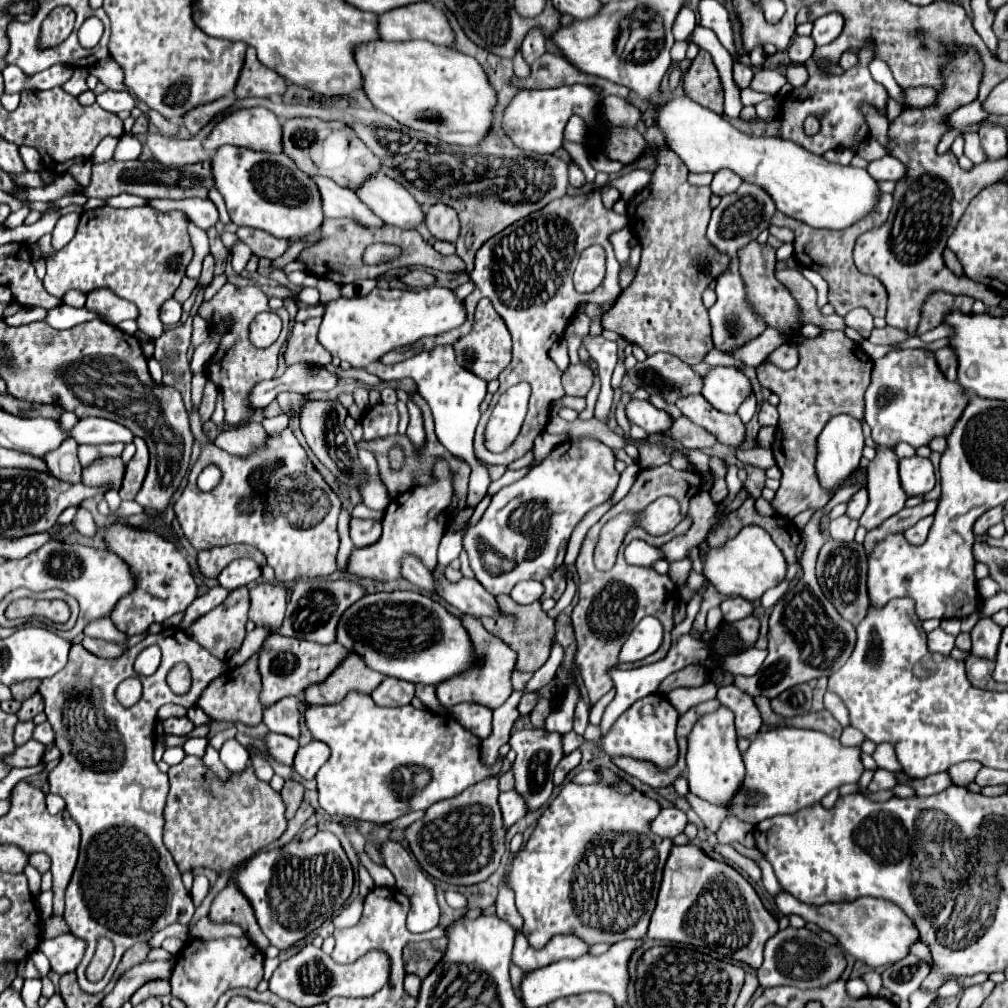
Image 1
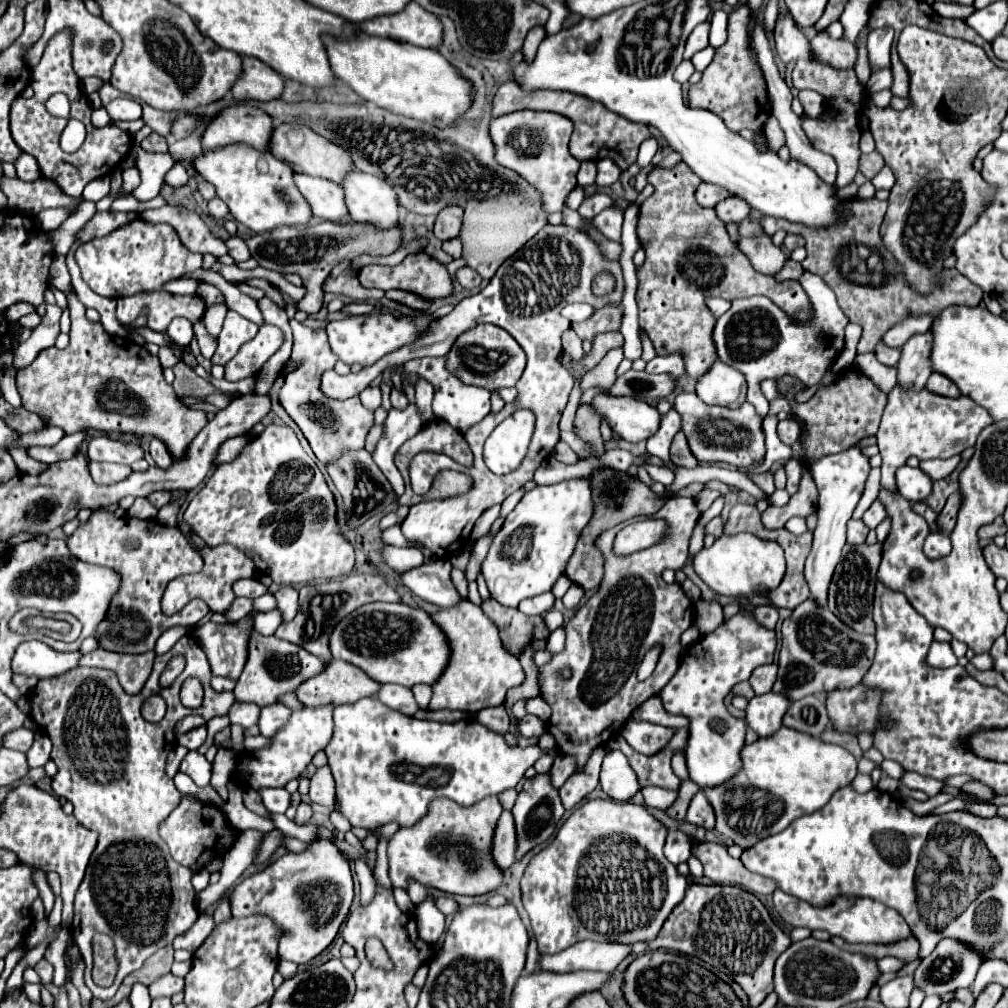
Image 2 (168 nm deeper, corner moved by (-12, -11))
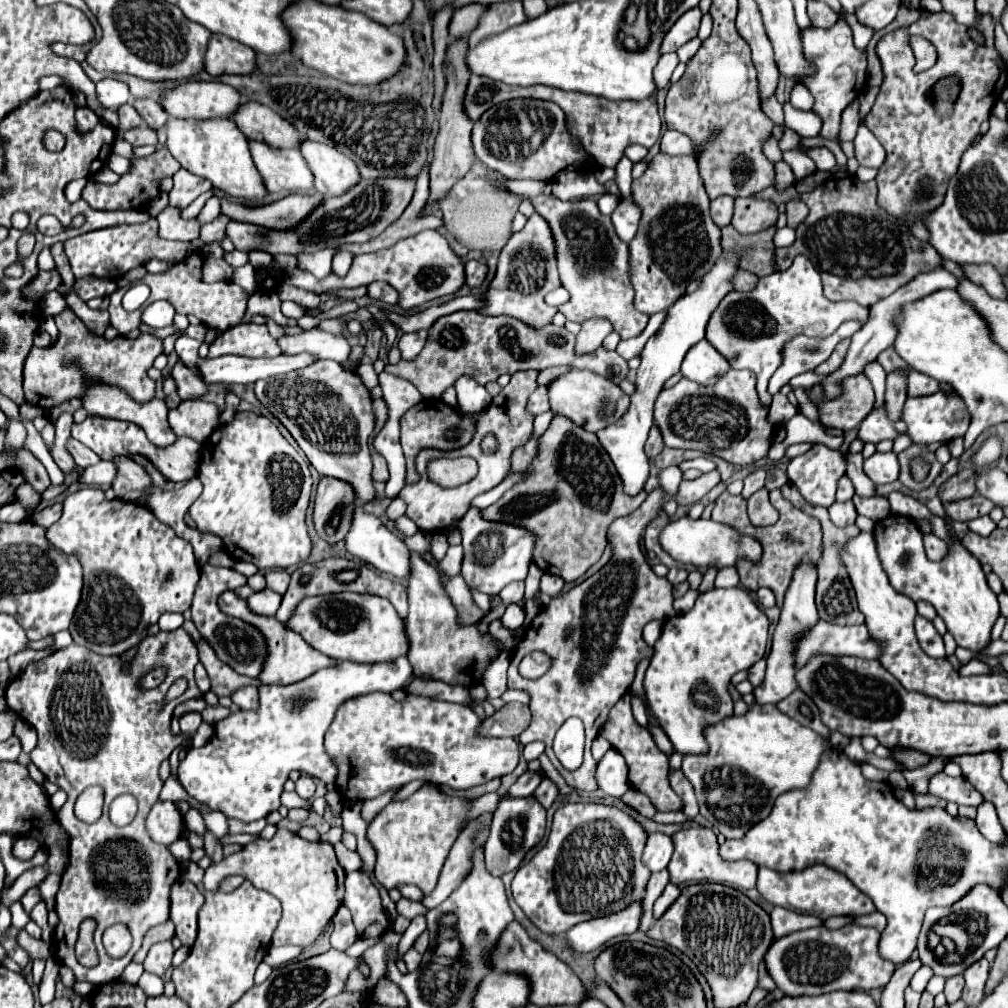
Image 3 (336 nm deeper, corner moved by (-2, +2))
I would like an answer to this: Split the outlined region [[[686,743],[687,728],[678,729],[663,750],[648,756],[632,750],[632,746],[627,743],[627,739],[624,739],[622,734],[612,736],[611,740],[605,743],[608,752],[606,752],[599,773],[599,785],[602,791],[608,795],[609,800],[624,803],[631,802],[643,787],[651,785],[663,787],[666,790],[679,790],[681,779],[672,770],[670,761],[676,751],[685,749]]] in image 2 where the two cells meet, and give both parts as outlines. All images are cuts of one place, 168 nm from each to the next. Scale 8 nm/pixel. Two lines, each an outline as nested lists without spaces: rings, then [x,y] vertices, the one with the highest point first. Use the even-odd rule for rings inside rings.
[[[682,728],[675,731],[667,746],[655,755],[643,755],[632,750],[622,734],[612,736],[605,746],[608,751],[620,750],[628,758],[642,788],[654,785],[666,790],[679,790],[681,779],[672,770],[670,761],[676,751],[685,749],[686,743],[687,728]]]
[[[620,750],[606,752],[599,773],[599,785],[609,800],[619,803],[631,802],[643,789],[628,758]]]

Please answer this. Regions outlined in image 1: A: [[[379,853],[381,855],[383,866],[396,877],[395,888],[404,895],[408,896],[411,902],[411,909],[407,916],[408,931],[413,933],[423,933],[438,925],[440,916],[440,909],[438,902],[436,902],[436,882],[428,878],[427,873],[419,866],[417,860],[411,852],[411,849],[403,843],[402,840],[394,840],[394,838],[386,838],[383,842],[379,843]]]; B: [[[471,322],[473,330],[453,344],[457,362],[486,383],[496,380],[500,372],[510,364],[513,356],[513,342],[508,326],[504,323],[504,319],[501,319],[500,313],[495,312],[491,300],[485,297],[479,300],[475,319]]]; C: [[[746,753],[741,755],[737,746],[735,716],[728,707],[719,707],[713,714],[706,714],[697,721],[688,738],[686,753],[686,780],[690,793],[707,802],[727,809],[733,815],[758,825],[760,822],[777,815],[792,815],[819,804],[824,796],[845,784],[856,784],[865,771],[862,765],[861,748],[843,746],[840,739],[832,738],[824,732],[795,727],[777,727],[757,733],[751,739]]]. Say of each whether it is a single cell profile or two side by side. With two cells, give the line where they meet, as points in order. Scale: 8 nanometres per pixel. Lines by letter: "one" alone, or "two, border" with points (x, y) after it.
A: one
B: one
C: two, border (742, 755), (744, 765), (743, 781), (738, 791), (732, 797), (728, 809)

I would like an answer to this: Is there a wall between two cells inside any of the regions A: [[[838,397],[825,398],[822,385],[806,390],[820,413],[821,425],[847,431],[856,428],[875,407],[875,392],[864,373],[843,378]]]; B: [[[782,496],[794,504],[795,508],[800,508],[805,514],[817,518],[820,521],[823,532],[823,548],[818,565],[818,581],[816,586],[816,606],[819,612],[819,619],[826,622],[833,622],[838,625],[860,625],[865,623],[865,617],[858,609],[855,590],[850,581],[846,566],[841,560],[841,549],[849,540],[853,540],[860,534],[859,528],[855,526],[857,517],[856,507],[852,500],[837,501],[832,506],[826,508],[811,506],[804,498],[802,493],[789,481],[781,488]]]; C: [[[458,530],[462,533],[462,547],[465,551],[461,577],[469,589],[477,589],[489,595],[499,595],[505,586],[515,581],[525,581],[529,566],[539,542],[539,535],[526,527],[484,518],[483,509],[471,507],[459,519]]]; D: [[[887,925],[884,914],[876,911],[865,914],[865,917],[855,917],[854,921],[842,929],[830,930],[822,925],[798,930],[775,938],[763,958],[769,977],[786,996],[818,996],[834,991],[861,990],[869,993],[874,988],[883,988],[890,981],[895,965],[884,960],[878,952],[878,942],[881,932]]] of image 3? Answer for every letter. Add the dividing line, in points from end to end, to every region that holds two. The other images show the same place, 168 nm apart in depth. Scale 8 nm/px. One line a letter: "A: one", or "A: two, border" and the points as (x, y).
A: one
B: two, border (827, 509), (829, 519), (836, 525), (854, 525)
C: one
D: two, border (851, 924), (874, 927), (880, 932)

